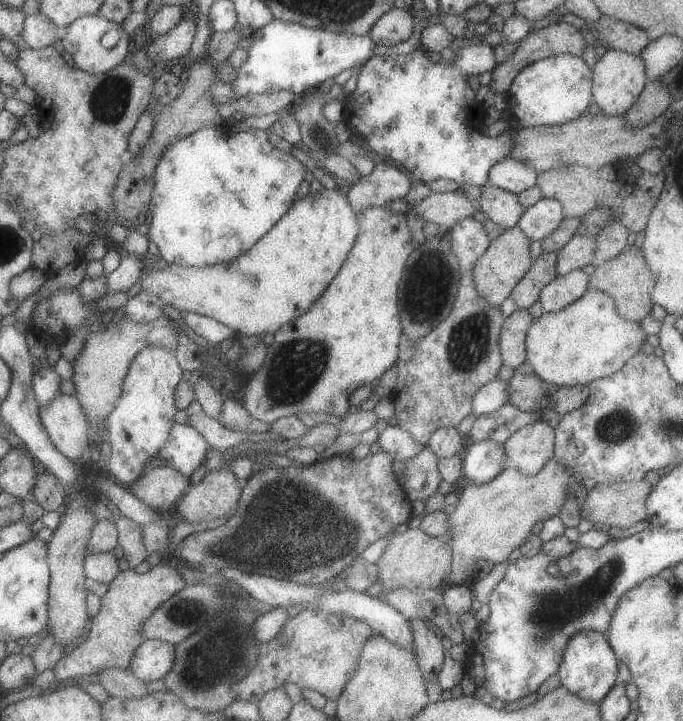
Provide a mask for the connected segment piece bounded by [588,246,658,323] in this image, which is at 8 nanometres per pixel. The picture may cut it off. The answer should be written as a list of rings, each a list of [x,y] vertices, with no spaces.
[[[633,246],[627,247],[610,260],[596,263],[595,272],[589,276],[588,289],[602,290],[602,292],[610,294],[614,298],[616,310],[622,318],[640,323],[654,307],[650,293],[654,290],[658,278],[652,274],[652,270],[646,262],[644,250]]]

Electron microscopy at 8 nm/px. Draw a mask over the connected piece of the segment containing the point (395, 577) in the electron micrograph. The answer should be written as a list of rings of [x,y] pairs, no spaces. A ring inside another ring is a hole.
[[[420,528],[408,529],[404,534],[396,534],[392,542],[388,544],[385,553],[377,562],[380,572],[380,581],[383,583],[384,591],[398,590],[398,588],[443,589],[449,583],[450,566],[452,566],[453,551],[449,543],[442,537],[428,536]]]

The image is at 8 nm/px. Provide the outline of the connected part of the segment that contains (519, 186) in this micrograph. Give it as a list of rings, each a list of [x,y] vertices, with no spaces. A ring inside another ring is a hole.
[[[506,157],[490,168],[488,185],[519,193],[537,185],[537,172],[526,162]]]

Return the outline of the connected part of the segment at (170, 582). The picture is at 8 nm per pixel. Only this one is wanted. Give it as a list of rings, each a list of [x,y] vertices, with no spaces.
[[[163,562],[146,574],[130,568],[115,578],[111,582],[110,592],[103,597],[101,613],[94,618],[89,636],[72,653],[61,659],[55,669],[60,682],[68,684],[76,678],[99,675],[113,668],[132,669],[138,649],[148,640],[146,622],[188,586],[186,578],[178,571]]]

